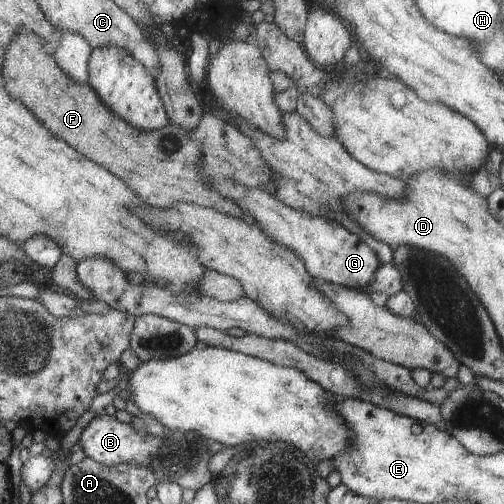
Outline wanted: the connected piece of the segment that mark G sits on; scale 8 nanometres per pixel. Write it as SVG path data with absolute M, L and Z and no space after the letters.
M217 179L215 188L227 199L242 205L252 221L261 226L267 236L271 236L271 240L287 248L293 248L303 258L311 276L315 276L320 282L335 283L352 289L367 288L381 268L379 254L369 244L365 244L357 234L353 234L335 220L309 216L306 212L291 208L266 190L249 188L237 184L235 180Z

